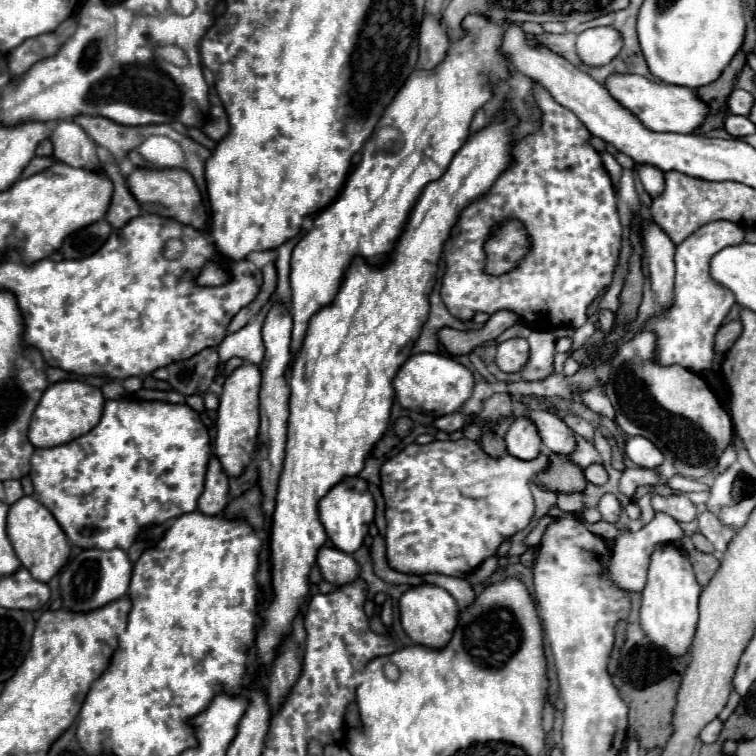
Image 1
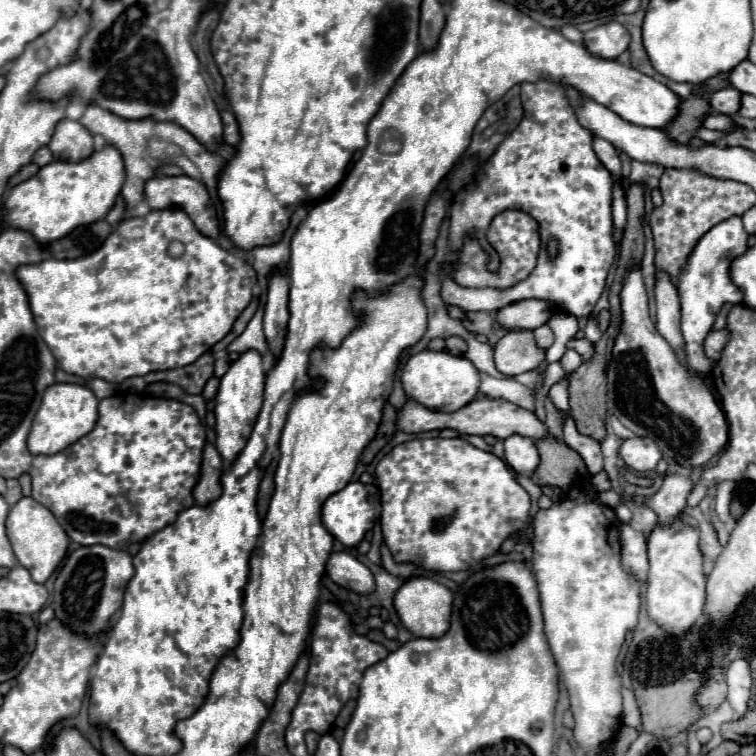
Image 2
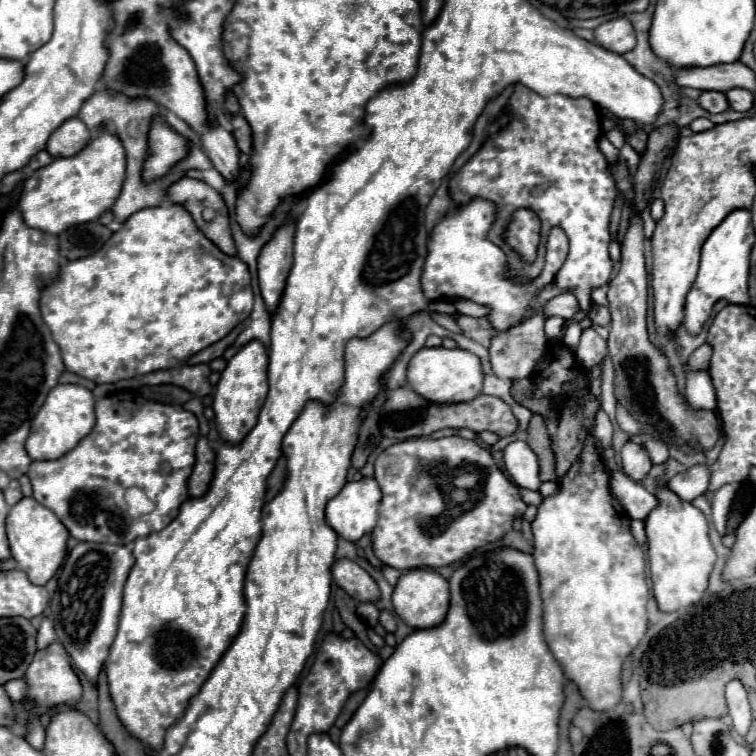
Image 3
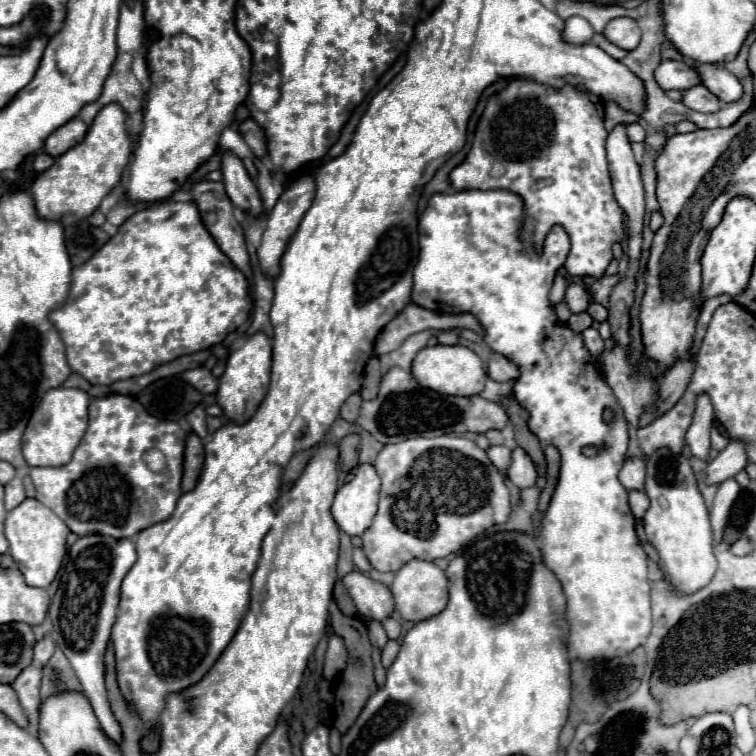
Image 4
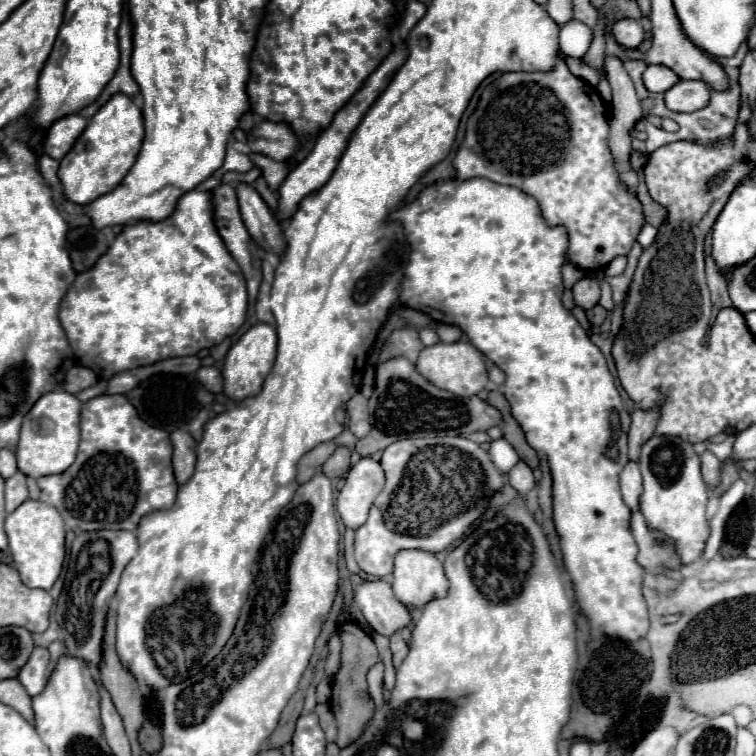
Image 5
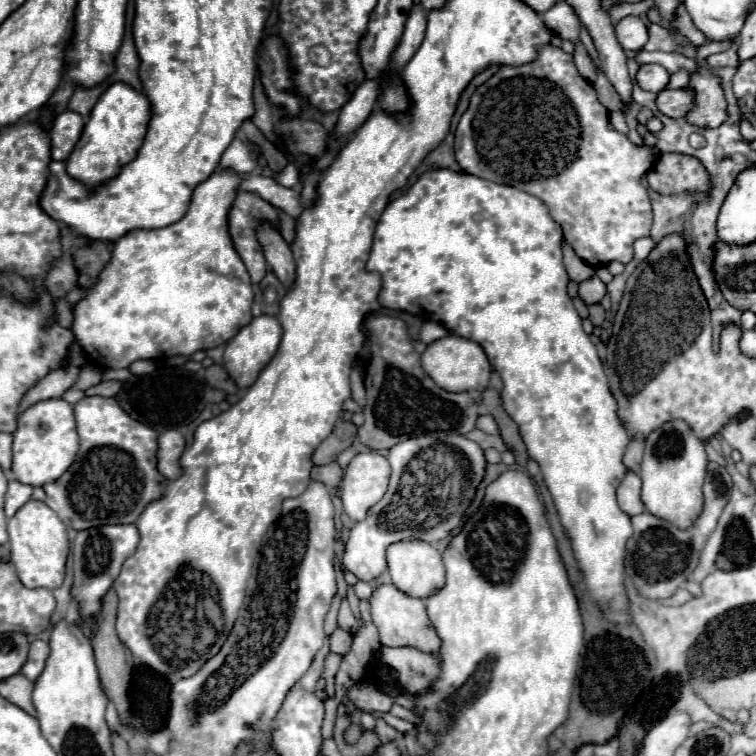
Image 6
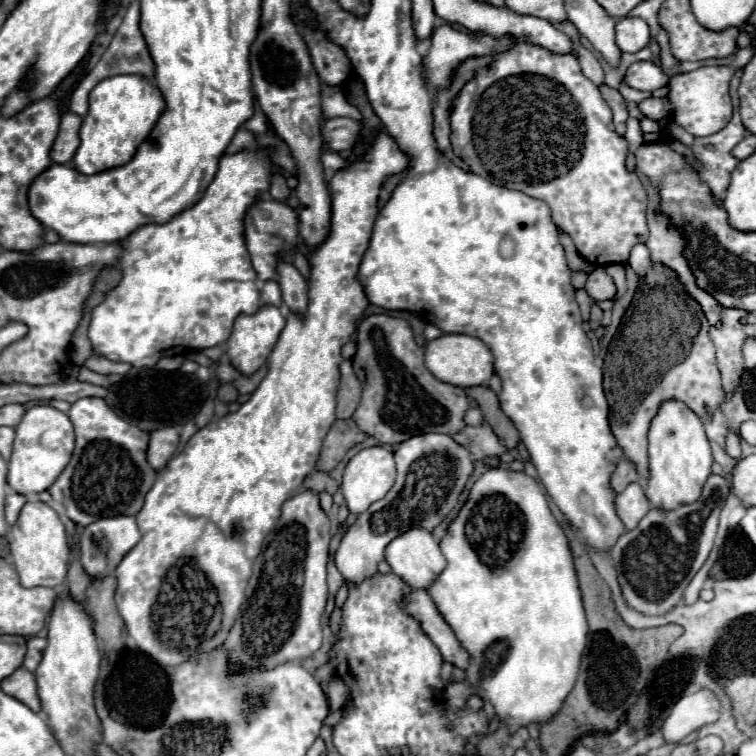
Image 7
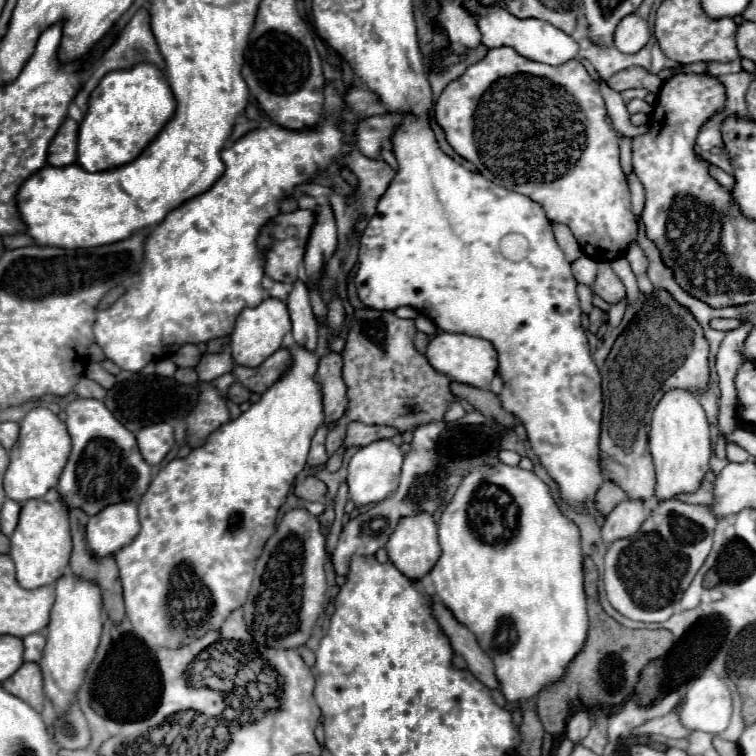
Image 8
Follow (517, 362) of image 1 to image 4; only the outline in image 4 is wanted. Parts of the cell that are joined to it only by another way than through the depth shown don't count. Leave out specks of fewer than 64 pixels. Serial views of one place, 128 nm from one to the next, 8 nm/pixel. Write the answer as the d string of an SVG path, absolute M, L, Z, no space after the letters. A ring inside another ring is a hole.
M558 274L558 276L556 276L556 280L554 280L554 286L552 286L552 290L550 290L550 300L552 300L552 304L558 304L558 302L562 302L562 300L564 300L566 288L568 288L566 278L564 278L562 274ZM492 354L490 356L490 364L488 364L488 376L496 382L510 382L518 376L518 368L506 360L500 354Z

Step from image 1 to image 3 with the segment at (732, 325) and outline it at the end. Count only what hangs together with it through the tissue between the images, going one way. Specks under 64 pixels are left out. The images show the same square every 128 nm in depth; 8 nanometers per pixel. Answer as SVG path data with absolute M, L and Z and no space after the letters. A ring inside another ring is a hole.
M702 344L698 350L694 350L686 362L686 368L690 372L700 372L700 370L706 370L708 368L708 362L710 362L710 354L712 354L712 348L708 344Z

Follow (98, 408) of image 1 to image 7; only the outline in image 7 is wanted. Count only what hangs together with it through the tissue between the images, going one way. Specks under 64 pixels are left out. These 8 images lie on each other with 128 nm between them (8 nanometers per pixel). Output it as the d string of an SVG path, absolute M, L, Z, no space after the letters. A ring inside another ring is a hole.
M36 404L16 426L14 452L8 464L8 484L14 492L28 496L48 490L70 462L74 450L74 428L70 418L50 404Z

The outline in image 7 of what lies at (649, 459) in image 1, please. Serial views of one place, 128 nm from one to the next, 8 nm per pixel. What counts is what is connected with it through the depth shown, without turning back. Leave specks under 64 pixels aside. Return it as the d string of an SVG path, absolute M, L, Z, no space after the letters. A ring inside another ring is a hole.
M638 482L628 484L628 488L616 496L614 504L616 504L616 514L624 522L626 530L634 530L634 526L638 526L638 522L650 510L644 488Z

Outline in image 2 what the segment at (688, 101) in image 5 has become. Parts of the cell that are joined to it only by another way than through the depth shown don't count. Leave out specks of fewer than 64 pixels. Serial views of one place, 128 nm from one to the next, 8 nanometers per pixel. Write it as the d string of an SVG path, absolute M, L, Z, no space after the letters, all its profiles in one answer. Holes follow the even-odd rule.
M724 88L724 90L718 90L718 92L712 92L708 96L708 102L710 102L710 108L714 112L720 112L720 114L736 114L738 108L740 108L740 92L734 90L734 88Z

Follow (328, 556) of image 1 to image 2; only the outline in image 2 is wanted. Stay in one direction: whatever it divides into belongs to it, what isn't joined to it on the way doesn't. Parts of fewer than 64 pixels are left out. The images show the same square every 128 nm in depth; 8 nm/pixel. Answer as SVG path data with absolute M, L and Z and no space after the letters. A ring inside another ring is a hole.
M332 552L326 562L326 574L332 576L332 582L356 594L366 596L376 588L372 572L348 552Z

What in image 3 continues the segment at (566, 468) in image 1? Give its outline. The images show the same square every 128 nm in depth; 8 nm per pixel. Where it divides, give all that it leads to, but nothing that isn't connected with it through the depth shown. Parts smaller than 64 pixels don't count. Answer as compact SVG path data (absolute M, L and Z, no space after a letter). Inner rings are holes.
M532 414L532 420L528 424L526 434L528 434L526 442L534 450L534 454L538 456L538 462L540 462L540 480L542 482L544 480L556 480L554 454L552 454L552 448L550 448L550 436L548 436L544 418L540 414Z

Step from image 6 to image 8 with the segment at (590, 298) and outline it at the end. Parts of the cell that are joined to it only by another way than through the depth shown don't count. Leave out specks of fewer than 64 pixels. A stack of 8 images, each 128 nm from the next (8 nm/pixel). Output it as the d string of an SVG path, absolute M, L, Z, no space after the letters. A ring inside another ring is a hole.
M608 262L598 264L598 276L592 284L592 290L608 304L618 304L620 300L626 298L626 288L624 288L622 280L614 274L614 270L610 268Z

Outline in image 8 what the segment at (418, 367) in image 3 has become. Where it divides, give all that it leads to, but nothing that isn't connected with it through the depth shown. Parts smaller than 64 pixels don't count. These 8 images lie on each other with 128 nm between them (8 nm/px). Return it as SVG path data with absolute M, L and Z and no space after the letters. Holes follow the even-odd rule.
M450 332L436 334L428 344L426 358L438 372L448 374L456 382L470 384L476 388L488 388L488 384L492 382L498 370L498 354L492 342L486 342L484 338L470 334L450 334Z

